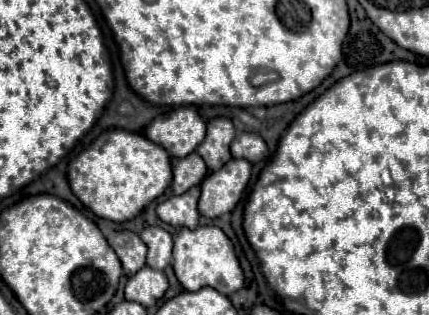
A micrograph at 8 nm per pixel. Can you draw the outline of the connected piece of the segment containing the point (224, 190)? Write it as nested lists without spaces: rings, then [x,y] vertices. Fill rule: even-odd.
[[[229,160],[221,170],[211,172],[201,184],[199,212],[207,218],[229,214],[239,202],[251,176],[251,164],[245,160]]]

